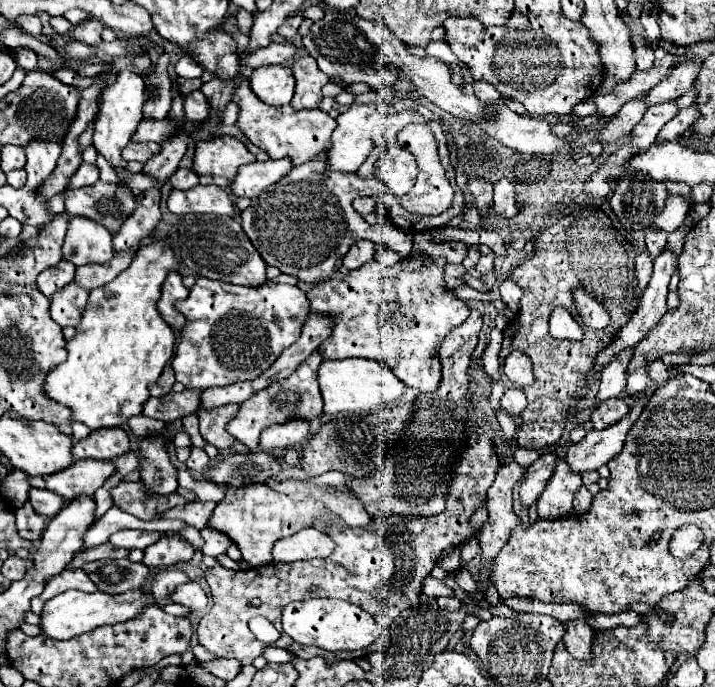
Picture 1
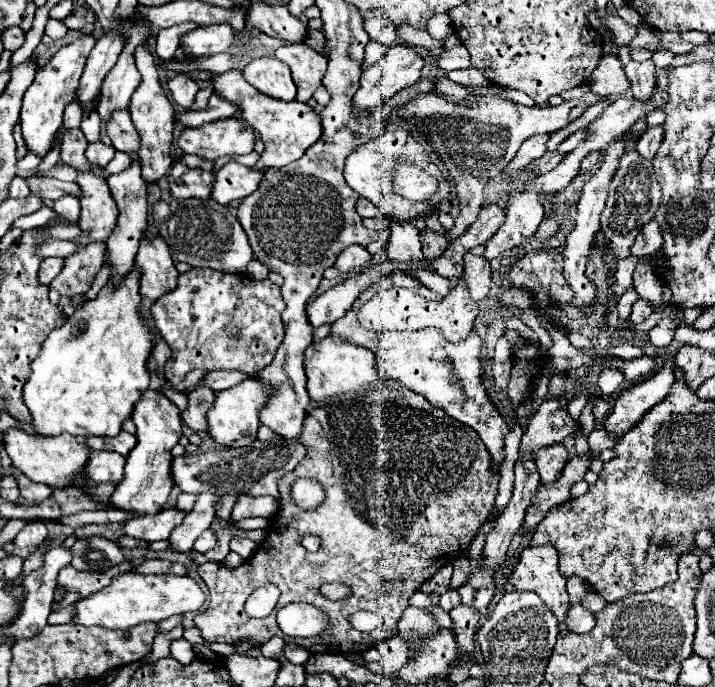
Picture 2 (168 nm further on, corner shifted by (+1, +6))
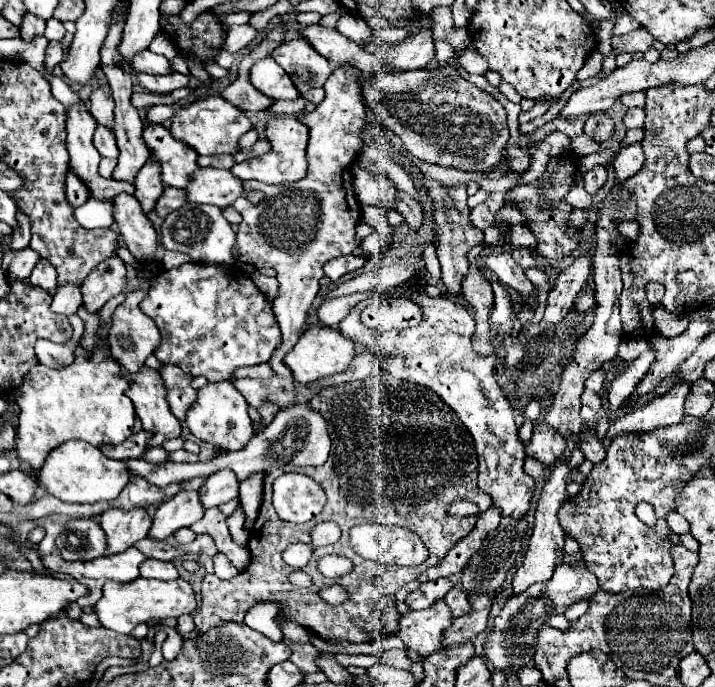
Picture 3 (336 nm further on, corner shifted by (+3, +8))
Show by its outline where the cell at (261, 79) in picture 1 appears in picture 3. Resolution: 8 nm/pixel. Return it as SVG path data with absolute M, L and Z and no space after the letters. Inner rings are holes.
M264 58L252 66L250 82L272 100L296 100L300 96L288 74L272 58Z

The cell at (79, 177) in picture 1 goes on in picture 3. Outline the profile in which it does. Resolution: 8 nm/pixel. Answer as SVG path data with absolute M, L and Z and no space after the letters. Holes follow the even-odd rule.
M96 126L96 132L94 132L94 146L96 150L106 156L106 158L118 158L118 146L116 146L116 138L114 138L114 132L106 126Z

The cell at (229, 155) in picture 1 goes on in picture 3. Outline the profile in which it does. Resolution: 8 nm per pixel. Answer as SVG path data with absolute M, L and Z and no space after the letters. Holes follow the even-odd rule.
M208 96L192 104L180 106L172 118L170 132L174 138L194 148L198 154L236 154L238 138L250 128L252 124L242 110L238 110L234 104L220 96Z

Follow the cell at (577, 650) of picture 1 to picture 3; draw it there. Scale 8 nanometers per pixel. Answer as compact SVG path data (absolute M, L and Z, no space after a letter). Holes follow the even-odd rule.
M558 462L556 466L550 468L550 472L544 478L542 494L540 494L538 506L536 506L536 524L534 524L534 532L532 532L532 538L530 538L530 548L524 556L522 566L514 574L514 582L512 582L512 586L514 586L512 592L514 594L522 594L522 584L548 582L548 578L552 578L552 566L556 566L556 558L560 558L562 548L564 548L564 530L558 522L558 510L568 500L566 474L568 474L566 462Z

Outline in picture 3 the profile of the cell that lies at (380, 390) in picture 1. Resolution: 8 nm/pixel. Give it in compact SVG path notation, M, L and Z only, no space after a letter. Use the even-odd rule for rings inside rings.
M312 324L312 326L308 326L308 330L304 330L304 334L300 334L294 348L284 356L284 364L290 368L296 382L312 384L326 376L346 372L352 362L352 356L354 356L354 342L350 338L344 338L334 328Z

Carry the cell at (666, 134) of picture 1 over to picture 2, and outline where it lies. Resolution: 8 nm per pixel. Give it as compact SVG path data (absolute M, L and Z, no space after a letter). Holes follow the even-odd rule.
M654 126L654 128L648 128L644 132L644 136L638 140L636 144L636 150L640 156L644 156L646 160L652 160L656 150L660 148L662 144L662 136L664 136L664 126Z

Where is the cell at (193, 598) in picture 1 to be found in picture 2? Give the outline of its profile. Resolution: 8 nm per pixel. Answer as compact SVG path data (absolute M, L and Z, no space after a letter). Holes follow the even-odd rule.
M124 572L114 576L110 586L94 592L86 598L74 602L76 614L72 616L72 624L82 626L106 626L106 628L132 628L142 622L160 622L174 614L198 612L204 606L204 592L190 576L176 574L160 574L160 576L142 576L138 572Z

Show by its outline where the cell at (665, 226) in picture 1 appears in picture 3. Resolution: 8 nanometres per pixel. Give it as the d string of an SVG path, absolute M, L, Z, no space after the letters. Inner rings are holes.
M620 220L618 232L620 232L626 240L632 240L632 238L636 238L636 234L640 232L640 226L636 226L636 224L630 222L630 220Z

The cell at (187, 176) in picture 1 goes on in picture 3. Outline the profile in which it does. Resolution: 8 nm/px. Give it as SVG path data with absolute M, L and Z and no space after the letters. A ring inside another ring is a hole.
M216 154L216 156L198 156L198 166L212 166L212 168L224 168L230 170L234 166L234 156L232 154Z

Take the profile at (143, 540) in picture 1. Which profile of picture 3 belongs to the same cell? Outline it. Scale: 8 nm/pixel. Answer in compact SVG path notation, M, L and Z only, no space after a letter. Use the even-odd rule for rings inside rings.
M196 490L180 492L176 494L176 498L158 506L158 512L150 528L150 538L166 540L168 536L172 536L172 532L184 526L192 526L202 516L204 516L204 506L200 502L198 492Z

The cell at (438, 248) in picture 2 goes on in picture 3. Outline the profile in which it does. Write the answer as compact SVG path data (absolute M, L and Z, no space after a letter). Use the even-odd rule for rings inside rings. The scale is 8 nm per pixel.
M398 190L394 210L398 210L406 218L406 222L410 224L410 228L418 232L418 228L422 226L422 208L420 208L420 204L418 204L416 198L412 198L410 194Z

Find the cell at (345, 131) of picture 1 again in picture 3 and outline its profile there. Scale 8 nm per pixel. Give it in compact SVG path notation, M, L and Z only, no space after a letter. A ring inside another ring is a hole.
M424 16L420 30L414 30L404 42L396 46L386 46L384 62L396 70L426 68L436 54L432 28L434 28L434 20L430 16Z

